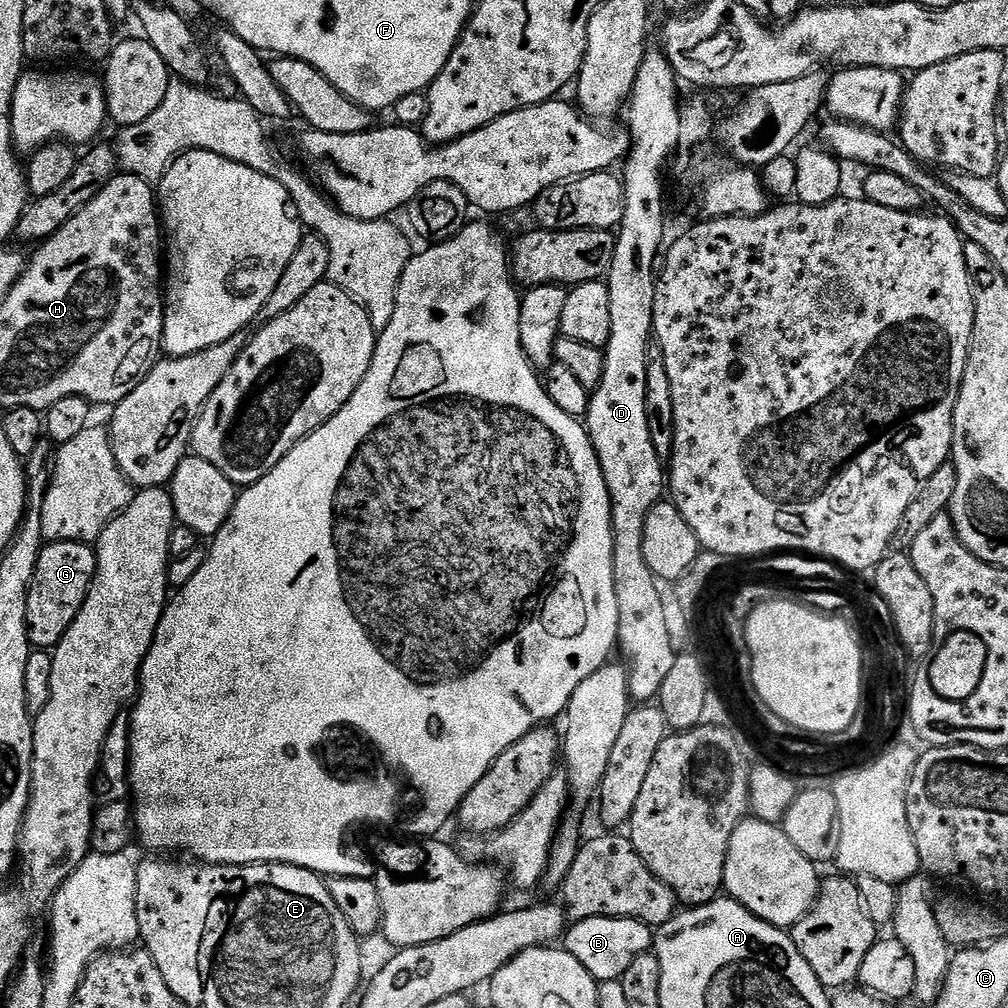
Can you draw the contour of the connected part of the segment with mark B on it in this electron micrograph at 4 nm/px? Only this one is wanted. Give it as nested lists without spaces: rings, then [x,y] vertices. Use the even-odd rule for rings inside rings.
[[[586,918],[577,920],[565,931],[562,937],[562,947],[565,952],[574,954],[586,970],[598,982],[605,980],[619,980],[626,974],[630,962],[638,958],[638,954],[649,951],[654,944],[654,932],[647,924],[640,920],[627,920],[626,918]]]

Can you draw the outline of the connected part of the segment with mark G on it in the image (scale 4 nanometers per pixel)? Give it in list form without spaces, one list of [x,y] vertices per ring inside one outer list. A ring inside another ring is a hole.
[[[54,540],[45,543],[26,598],[28,643],[33,649],[55,649],[66,630],[70,630],[74,618],[78,618],[95,573],[96,553],[92,544],[82,544],[78,540]]]

